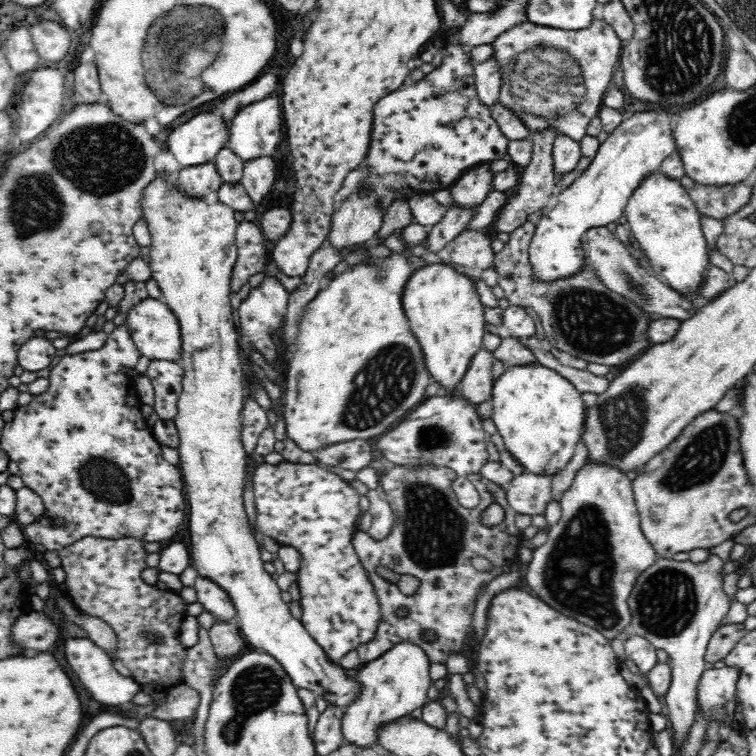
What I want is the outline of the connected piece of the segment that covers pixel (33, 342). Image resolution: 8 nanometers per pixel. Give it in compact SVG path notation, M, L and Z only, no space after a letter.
M33 337L26 341L18 350L18 361L25 370L37 372L49 368L52 358L56 356L56 347L45 337Z

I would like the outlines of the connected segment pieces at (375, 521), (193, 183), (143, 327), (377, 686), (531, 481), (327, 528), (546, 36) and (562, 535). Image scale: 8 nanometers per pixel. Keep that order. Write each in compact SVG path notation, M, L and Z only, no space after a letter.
M370 489L367 494L369 500L370 530L368 533L373 539L384 540L396 525L392 507L388 499L377 489Z
M214 160L182 168L178 182L183 192L195 197L204 197L210 192L218 192L220 186L224 184Z
M150 297L140 300L129 311L126 323L141 356L148 356L151 360L180 362L183 346L180 321L168 305Z
M404 639L373 662L362 664L356 681L362 683L362 694L344 712L342 731L344 742L360 746L374 745L375 731L380 725L410 715L412 710L424 706L429 700L428 690L434 682L430 677L429 655L416 641Z
M530 473L515 476L505 489L506 498L512 509L521 515L544 514L548 501L552 499L550 473Z
M283 461L277 465L262 462L255 466L252 482L255 505L258 513L258 525L262 532L265 536L272 537L272 539L278 541L281 545L294 546L294 548L302 554L302 565L300 565L299 572L297 573L297 583L302 595L302 598L299 600L300 605L302 605L302 618L300 618L300 620L304 627L306 627L306 630L308 630L308 633L324 648L324 651L330 656L330 659L338 664L348 652L357 651L361 645L366 645L366 642L370 642L370 640L374 638L381 619L381 608L374 591L374 586L370 583L366 569L361 565L354 546L352 545L352 536L354 536L354 533L357 531L356 525L358 524L358 514L360 514L359 504L361 496L358 495L352 485L342 479L340 475L327 471L318 466L315 462L312 464L290 464L289 462Z
M592 19L590 26L582 30L560 29L528 21L499 35L492 44L497 51L493 58L503 64L508 77L500 90L501 104L522 117L532 132L544 127L556 127L560 134L577 141L587 135L587 126L594 117L598 117L604 94L612 82L612 74L623 49L614 29L604 19Z
M586 462L569 490L563 494L560 504L562 518L551 526L546 544L533 550L534 558L528 563L526 582L534 589L536 596L552 604L552 608L600 631L609 641L616 640L624 632L624 628L632 624L628 598L635 590L640 576L660 559L644 535L632 483L624 473L615 468Z

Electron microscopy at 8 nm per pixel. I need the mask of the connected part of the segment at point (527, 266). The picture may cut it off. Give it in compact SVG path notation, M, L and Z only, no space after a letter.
M536 212L522 226L516 227L502 251L496 253L493 267L501 276L499 285L505 296L512 305L522 308L532 306L540 317L549 347L606 366L618 366L636 359L653 345L648 337L648 326L658 318L626 296L608 289L594 265L588 263L588 258L585 258L584 266L571 277L549 281L536 277L534 265L530 261L530 244L540 217L541 213Z

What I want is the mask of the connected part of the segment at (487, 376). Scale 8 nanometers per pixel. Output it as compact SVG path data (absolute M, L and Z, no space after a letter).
M480 349L467 366L468 370L460 379L460 394L470 403L482 404L491 398L496 360L492 351Z

